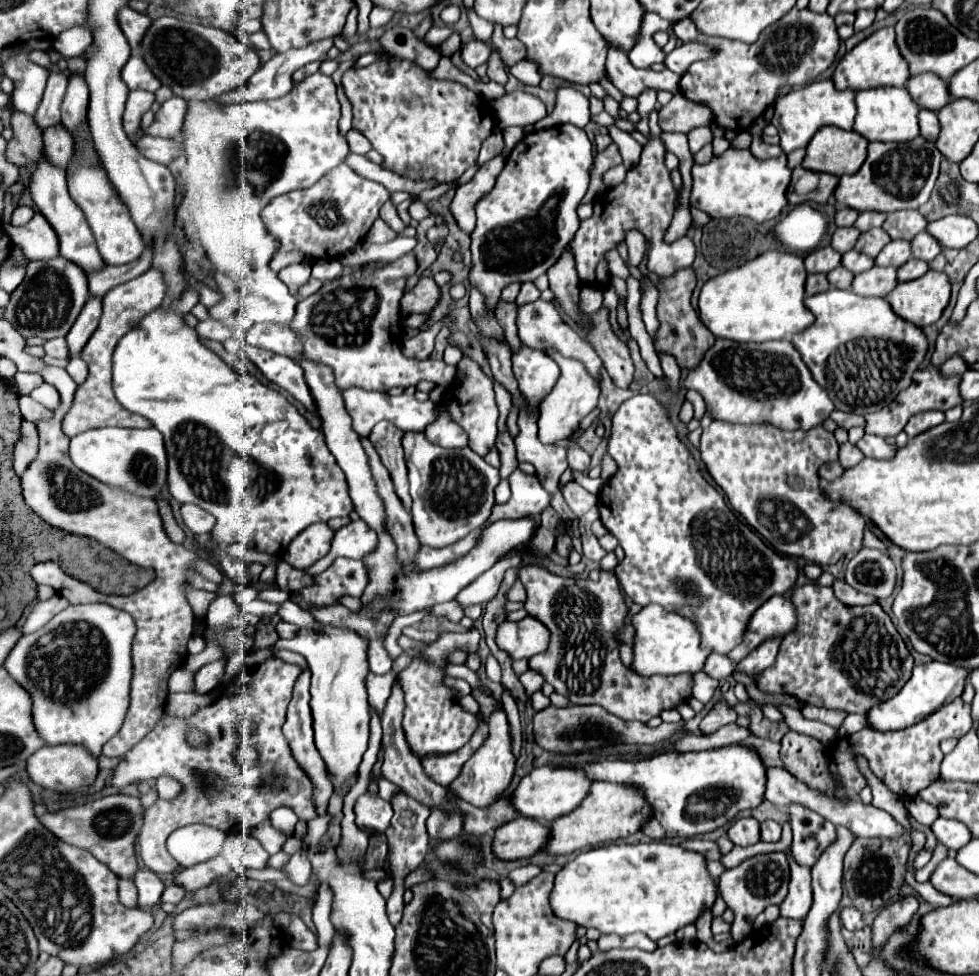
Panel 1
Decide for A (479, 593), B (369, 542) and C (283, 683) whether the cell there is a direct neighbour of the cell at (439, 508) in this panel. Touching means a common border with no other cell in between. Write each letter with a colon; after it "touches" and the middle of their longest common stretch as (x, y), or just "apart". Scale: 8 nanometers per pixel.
A: apart
B: apart
C: apart

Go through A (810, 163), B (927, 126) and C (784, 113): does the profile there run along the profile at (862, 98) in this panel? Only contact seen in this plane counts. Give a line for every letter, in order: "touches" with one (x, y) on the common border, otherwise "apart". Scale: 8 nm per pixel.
A: touches (861, 135)
B: touches (917, 122)
C: touches (855, 110)

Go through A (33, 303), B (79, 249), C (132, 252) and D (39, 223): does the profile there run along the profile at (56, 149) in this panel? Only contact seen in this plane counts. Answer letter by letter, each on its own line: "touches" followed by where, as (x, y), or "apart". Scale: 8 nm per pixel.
A: apart
B: touches (53, 165)
C: touches (71, 157)
D: apart

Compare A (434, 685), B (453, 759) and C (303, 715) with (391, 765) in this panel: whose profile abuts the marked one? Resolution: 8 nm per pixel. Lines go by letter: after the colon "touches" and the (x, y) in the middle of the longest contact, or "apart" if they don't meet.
A: touches (402, 721)
B: touches (428, 776)
C: apart

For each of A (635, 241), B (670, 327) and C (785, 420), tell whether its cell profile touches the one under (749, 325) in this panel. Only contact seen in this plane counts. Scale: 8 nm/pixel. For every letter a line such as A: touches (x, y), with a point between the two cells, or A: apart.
A: apart
B: touches (706, 326)
C: touches (751, 342)

